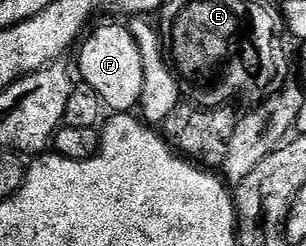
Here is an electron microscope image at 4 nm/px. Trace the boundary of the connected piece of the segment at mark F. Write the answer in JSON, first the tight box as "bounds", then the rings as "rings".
{"bounds":[78,25,144,112],"rings":[[[125,25],[102,26],[90,39],[88,38],[81,43],[82,51],[78,54],[78,70],[82,73],[81,81],[95,90],[101,98],[103,107],[110,109],[111,106],[111,111],[114,112],[133,111],[133,106],[135,109],[142,101],[142,89],[144,88],[144,70],[143,65],[140,64],[140,48],[136,40]]]}

